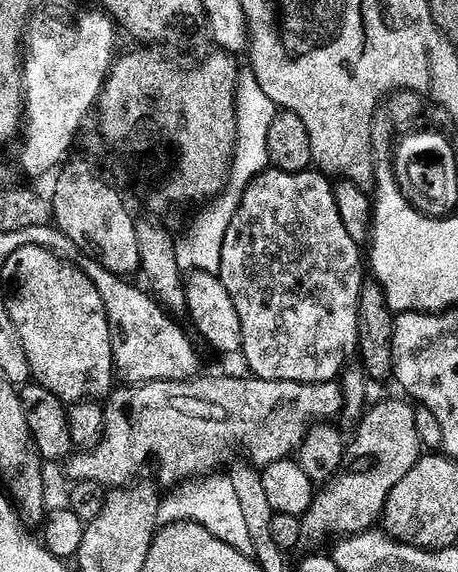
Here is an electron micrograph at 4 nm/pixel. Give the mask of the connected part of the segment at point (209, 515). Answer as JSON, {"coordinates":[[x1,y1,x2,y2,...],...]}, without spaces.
{"coordinates":[[213,473,196,479,182,482,177,488,162,498,157,514,158,526,169,526,173,523,192,522,201,524,209,533,229,544,237,550,248,554,250,552,247,521,244,520,243,509,240,508,234,486,228,476]]}

